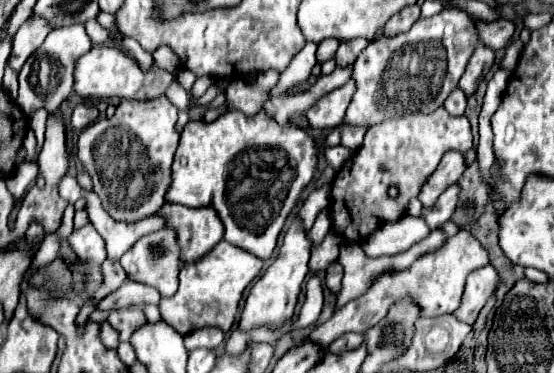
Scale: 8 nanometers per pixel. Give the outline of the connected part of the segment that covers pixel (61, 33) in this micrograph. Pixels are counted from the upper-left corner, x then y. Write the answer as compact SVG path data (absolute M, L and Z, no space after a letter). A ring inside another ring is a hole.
M68 25L68 27L58 27L48 33L46 41L28 57L24 63L18 81L20 81L20 95L16 99L16 105L22 109L26 117L30 117L38 109L46 109L48 113L54 113L60 103L72 93L74 85L74 61L76 57L82 57L92 49L90 37L84 31L84 25Z

